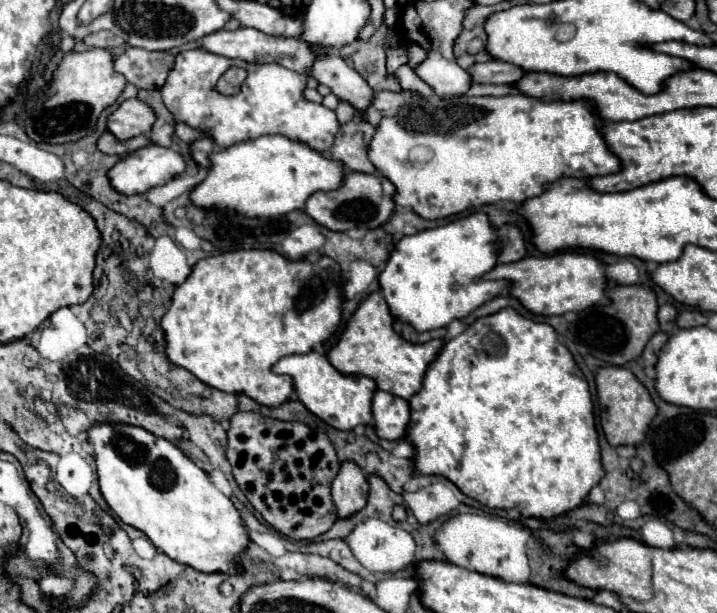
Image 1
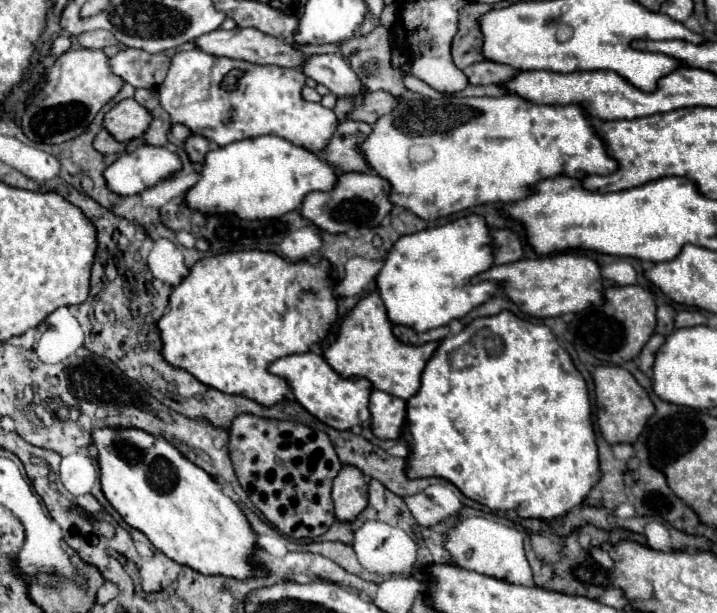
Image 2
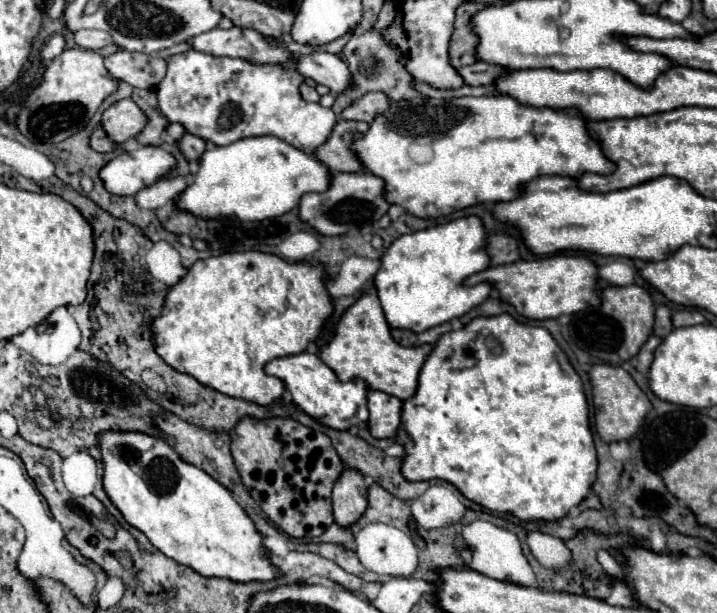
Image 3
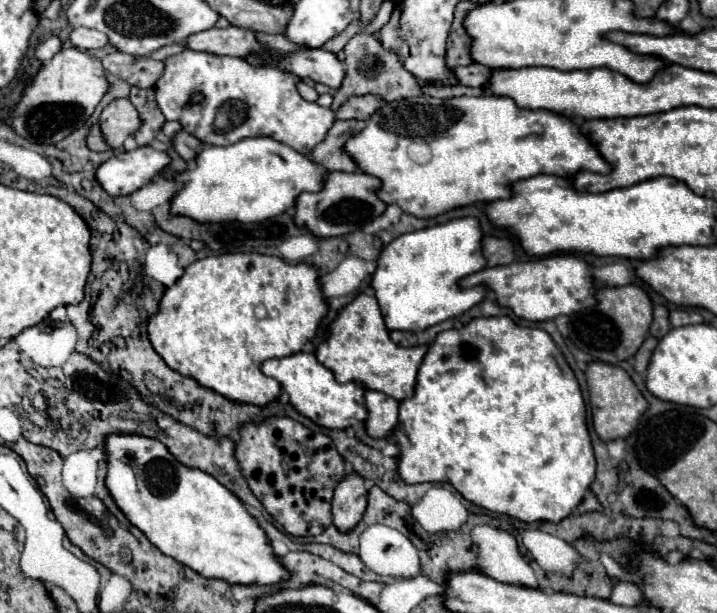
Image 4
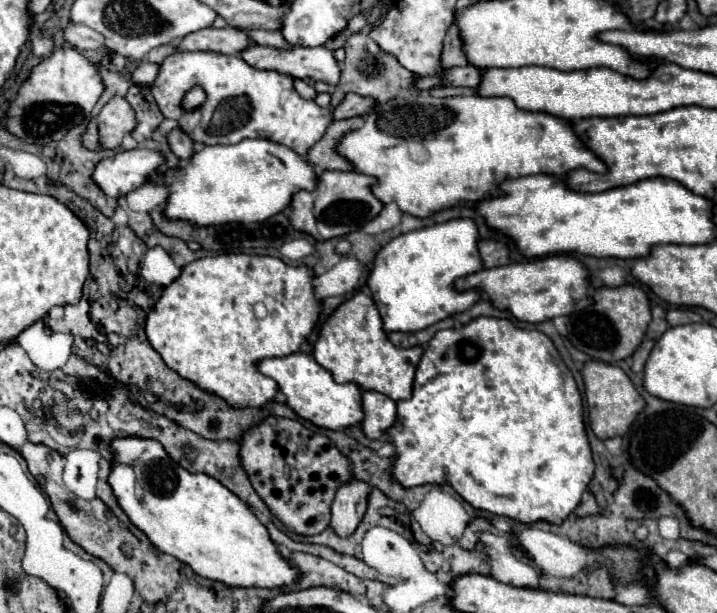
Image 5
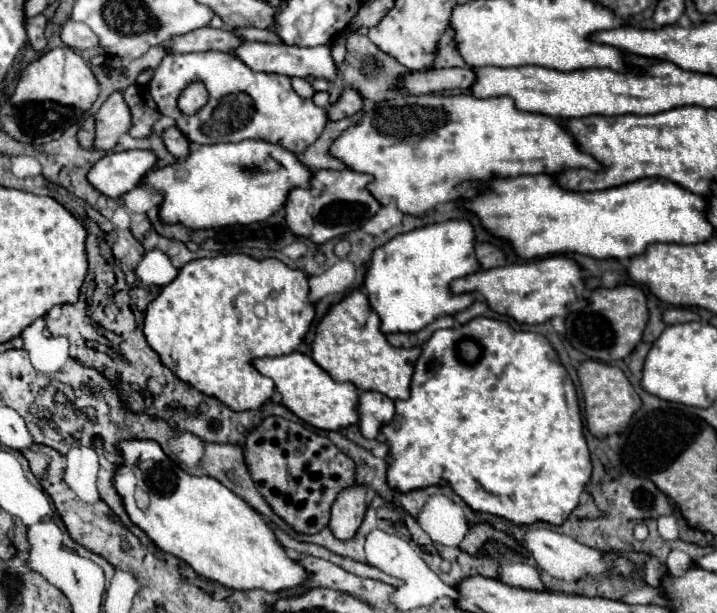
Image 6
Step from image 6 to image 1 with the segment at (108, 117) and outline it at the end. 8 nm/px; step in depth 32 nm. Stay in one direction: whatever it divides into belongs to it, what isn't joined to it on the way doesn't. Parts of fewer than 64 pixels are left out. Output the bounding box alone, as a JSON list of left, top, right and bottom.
[108,100,156,140]

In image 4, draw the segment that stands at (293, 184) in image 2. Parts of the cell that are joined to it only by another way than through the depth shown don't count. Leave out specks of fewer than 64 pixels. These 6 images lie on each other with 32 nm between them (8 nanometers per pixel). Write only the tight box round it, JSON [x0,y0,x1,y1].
[172,138,326,222]

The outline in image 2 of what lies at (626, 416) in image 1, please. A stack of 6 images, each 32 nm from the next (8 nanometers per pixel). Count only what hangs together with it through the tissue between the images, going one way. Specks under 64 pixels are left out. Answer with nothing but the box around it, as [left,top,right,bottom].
[594,366,656,444]

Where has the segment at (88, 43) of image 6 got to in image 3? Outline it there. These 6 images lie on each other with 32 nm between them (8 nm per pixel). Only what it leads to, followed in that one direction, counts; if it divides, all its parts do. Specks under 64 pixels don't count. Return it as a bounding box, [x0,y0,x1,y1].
[74,30,112,50]

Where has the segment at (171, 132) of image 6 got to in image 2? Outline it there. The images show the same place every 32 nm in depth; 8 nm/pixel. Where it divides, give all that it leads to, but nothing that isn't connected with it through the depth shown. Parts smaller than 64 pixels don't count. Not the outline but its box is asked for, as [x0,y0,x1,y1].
[186,136,210,166]

